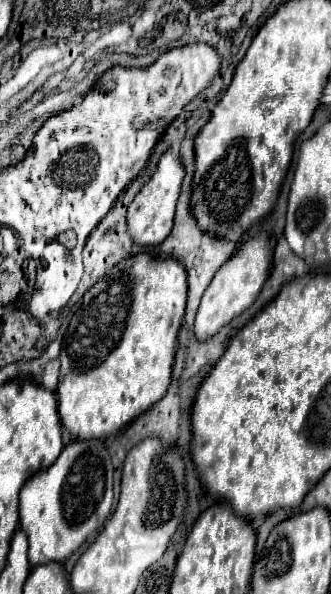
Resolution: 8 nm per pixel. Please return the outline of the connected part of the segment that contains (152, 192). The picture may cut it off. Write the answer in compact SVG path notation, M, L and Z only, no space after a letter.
M170 149L160 157L158 169L152 175L152 179L142 187L142 191L134 197L134 201L128 205L128 233L132 235L132 241L136 245L158 245L162 243L170 231L174 221L174 209L180 195L180 185L184 179L184 165L176 153Z

